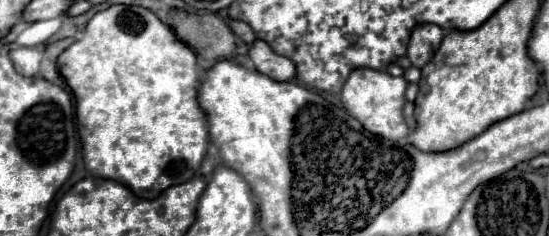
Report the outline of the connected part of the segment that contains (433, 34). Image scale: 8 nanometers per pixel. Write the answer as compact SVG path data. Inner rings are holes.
M417 25L411 33L409 45L407 45L407 57L413 63L413 67L423 67L433 59L433 53L437 53L439 45L443 41L443 29L437 25Z

